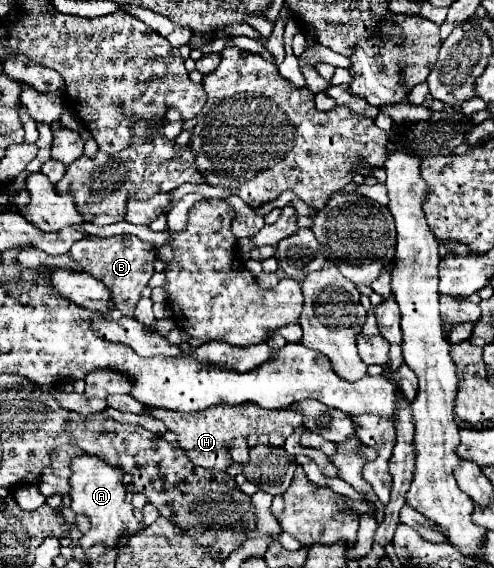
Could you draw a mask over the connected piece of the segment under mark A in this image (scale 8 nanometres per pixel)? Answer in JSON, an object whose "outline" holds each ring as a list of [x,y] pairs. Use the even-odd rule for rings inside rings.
{"outline":[[[88,454],[74,458],[70,464],[72,464],[72,478],[70,478],[72,512],[76,516],[82,514],[90,520],[90,530],[82,534],[78,546],[84,550],[94,544],[104,544],[106,548],[116,546],[126,530],[140,526],[140,520],[136,520],[134,516],[134,506],[124,500],[126,486],[122,484],[122,472],[118,468],[104,464],[102,458]]]}

